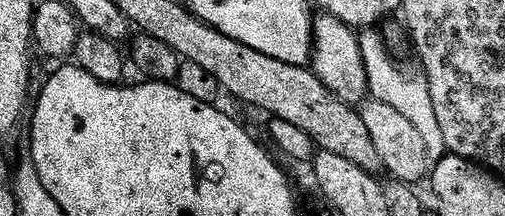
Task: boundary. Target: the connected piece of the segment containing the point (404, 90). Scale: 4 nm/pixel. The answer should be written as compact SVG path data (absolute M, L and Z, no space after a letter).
M378 31L363 32L358 39L368 75L366 88L369 96L380 103L388 103L388 107L394 108L395 111L400 111L400 115L404 115L404 119L408 119L408 123L412 123L412 127L416 127L420 139L424 139L426 154L430 157L431 162L437 163L441 157L447 156L447 152L444 134L440 132L440 123L436 119L436 111L432 107L430 88L424 84L423 78L417 72L415 72L416 74L409 73L390 54L389 47L391 48L391 46L388 44L387 38L381 32L378 32L379 34L374 32Z

